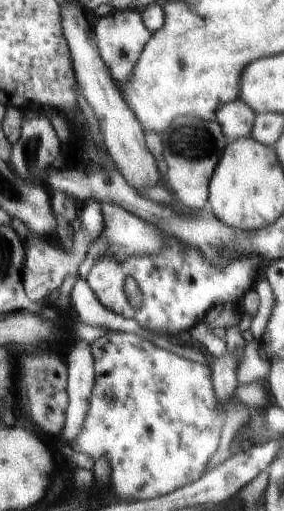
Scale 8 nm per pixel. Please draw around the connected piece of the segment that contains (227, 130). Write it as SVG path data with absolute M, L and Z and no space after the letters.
M237 100L224 105L218 113L218 122L230 142L251 137L255 112L243 101Z

